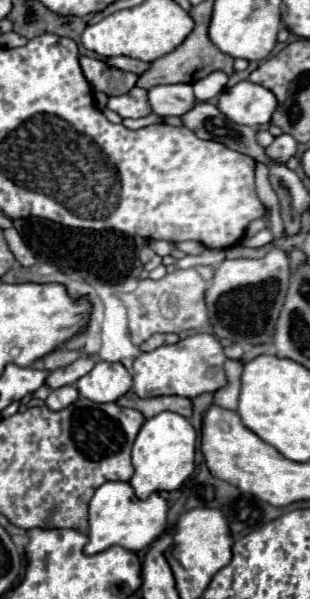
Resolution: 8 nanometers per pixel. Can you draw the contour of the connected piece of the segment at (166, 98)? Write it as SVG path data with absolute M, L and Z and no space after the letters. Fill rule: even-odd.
M178 83L178 85L160 85L148 91L148 101L152 111L160 117L182 117L196 105L196 97L192 93L192 85Z

